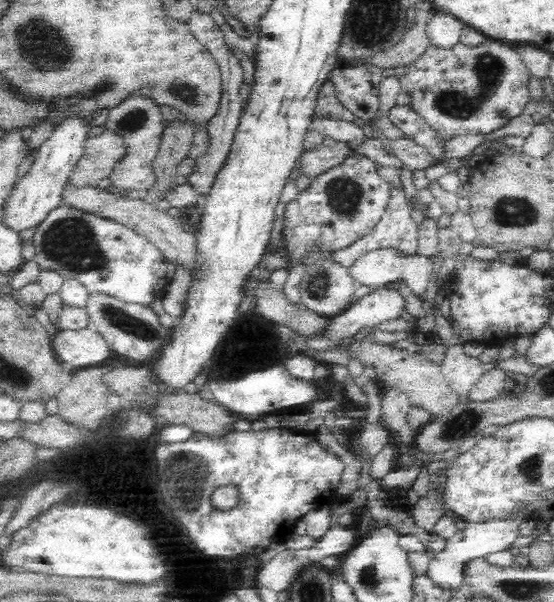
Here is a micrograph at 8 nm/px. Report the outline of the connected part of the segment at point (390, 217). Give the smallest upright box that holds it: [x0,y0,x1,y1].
[334,185,418,267]

